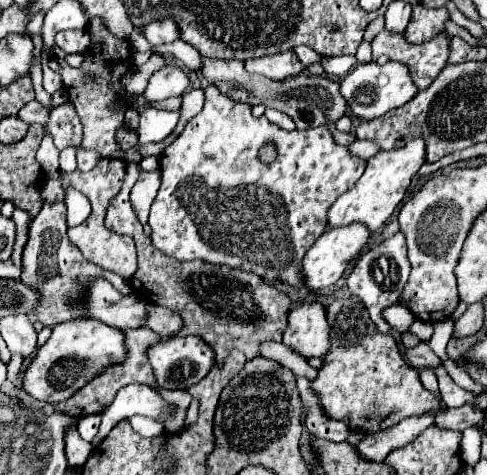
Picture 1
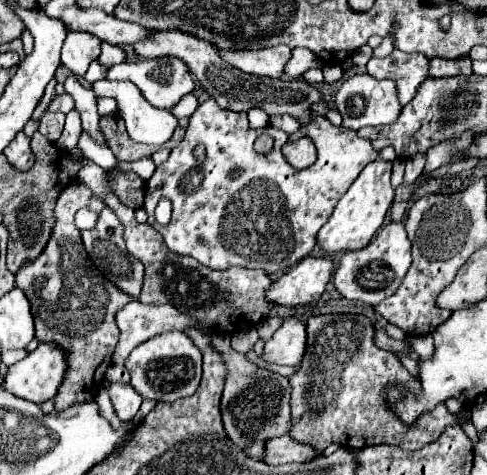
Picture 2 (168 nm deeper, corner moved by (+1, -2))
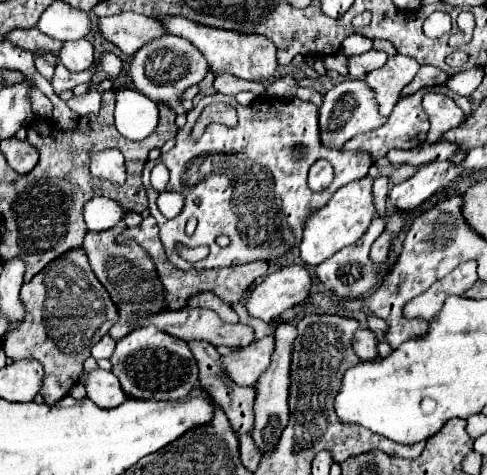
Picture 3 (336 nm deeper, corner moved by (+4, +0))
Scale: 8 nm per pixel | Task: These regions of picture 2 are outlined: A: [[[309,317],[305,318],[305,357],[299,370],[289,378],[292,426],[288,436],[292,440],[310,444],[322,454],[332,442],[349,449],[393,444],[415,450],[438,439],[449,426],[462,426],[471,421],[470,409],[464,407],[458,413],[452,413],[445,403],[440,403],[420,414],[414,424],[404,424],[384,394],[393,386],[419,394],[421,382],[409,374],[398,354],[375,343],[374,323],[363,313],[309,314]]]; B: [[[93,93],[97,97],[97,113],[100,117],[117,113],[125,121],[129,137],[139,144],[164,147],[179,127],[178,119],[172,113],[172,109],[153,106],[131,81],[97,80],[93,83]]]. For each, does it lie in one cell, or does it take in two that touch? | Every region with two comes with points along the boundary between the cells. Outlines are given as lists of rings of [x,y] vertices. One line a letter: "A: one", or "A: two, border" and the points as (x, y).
A: one
B: two, border (97, 97), (99, 95), (102, 97), (112, 97), (117, 104), (118, 113)

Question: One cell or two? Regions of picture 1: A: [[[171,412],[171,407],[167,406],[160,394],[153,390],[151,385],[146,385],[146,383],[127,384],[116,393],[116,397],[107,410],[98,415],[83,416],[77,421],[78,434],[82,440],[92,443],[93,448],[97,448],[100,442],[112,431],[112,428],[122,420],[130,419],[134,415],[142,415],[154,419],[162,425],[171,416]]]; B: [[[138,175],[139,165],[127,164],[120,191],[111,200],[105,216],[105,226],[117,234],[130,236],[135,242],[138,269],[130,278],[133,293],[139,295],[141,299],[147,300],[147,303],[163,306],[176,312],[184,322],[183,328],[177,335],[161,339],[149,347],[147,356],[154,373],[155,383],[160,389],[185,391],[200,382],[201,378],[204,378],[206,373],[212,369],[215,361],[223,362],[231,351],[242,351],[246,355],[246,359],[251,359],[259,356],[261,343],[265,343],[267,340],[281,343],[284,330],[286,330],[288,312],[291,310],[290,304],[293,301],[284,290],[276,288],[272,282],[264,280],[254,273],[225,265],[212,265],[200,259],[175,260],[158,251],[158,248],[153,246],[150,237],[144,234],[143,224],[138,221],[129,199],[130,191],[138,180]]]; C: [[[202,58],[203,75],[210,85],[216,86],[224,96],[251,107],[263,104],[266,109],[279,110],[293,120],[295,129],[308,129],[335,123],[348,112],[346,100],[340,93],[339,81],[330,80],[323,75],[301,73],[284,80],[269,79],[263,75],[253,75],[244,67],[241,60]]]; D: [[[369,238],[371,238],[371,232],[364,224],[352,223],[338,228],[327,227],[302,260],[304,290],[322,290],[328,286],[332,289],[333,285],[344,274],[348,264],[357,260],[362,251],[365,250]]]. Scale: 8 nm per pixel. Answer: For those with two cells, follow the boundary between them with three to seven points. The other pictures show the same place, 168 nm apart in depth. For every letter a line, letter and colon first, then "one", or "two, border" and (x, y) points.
A: two, border (101, 413), (100, 423), (91, 442)
B: two, border (177, 335), (195, 334), (199, 336), (214, 353), (215, 360)
C: one
D: one

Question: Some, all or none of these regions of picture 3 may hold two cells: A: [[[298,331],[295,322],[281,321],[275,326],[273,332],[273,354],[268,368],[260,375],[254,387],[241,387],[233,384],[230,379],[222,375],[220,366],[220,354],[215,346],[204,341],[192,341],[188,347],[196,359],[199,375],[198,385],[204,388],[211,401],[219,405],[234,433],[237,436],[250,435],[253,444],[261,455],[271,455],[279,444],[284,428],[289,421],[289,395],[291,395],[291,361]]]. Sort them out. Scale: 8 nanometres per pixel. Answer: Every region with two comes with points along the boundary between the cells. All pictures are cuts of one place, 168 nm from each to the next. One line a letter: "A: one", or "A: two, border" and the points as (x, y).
A: two, border (254, 387), (255, 397), (252, 401), (252, 426), (249, 434)

